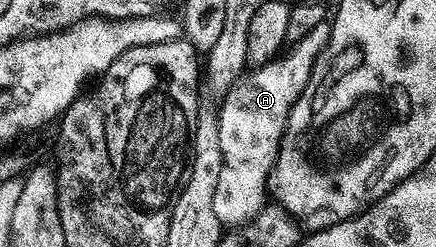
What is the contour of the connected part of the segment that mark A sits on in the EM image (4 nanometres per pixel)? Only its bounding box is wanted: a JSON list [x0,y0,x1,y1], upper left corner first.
[214,20,332,227]

